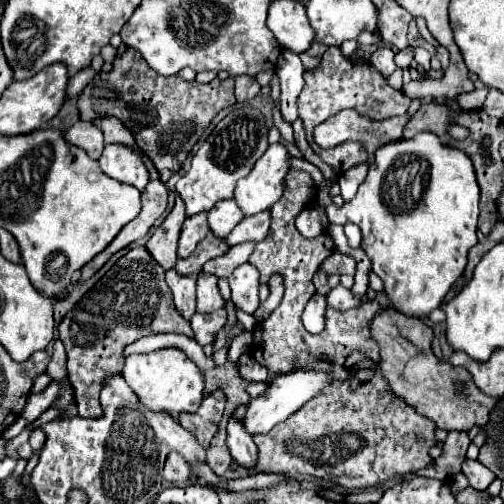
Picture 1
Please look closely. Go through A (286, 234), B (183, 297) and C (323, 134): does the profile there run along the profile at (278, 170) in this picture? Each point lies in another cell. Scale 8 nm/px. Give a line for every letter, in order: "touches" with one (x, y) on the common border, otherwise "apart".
A: touches (282, 190)
B: apart
C: apart

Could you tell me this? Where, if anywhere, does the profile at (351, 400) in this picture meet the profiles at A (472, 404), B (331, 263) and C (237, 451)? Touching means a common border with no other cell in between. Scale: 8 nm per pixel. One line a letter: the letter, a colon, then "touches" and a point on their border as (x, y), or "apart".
A: touches (404, 400)
B: apart
C: touches (256, 454)

